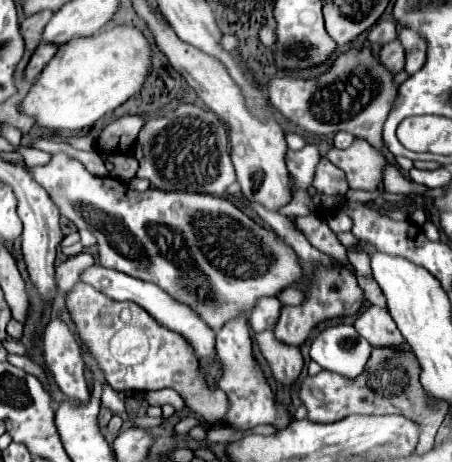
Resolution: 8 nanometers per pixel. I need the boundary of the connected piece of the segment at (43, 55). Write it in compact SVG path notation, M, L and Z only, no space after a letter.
M42 42L40 48L34 52L34 56L30 58L28 66L26 66L26 78L34 80L40 76L40 72L44 70L44 66L48 64L48 60L52 60L52 56L56 54L58 46L52 46L50 42Z

